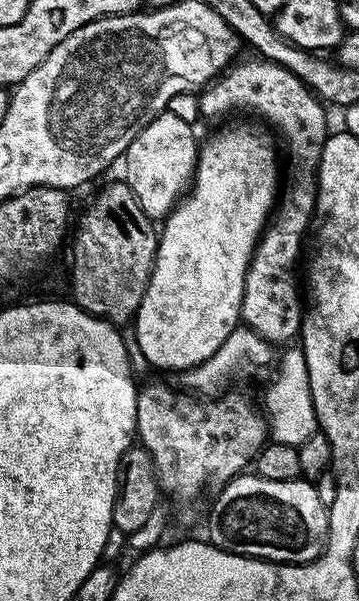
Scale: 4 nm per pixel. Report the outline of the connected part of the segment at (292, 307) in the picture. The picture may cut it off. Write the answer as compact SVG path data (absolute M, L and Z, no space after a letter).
M253 56L250 62L240 62L230 66L221 77L213 79L200 91L201 118L228 119L230 116L254 114L255 117L277 126L278 132L285 137L285 150L289 153L290 164L293 165L289 170L289 187L286 190L284 187L271 215L272 221L266 226L261 241L253 250L253 258L245 273L240 321L269 343L289 344L301 333L303 294L302 291L301 294L297 291L297 278L299 282L299 263L303 258L307 231L314 221L317 209L315 175L327 137L326 107L321 98L287 67L266 61L260 56Z

